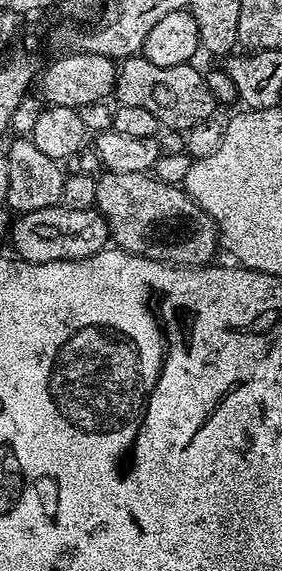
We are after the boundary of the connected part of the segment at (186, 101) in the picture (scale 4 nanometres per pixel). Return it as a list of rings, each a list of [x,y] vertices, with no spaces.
[[[131,57],[121,60],[118,67],[116,99],[121,105],[140,105],[156,117],[163,128],[171,131],[189,132],[189,127],[197,125],[216,110],[212,93],[206,84],[205,74],[197,71],[190,63],[165,67],[152,65],[144,57]]]

